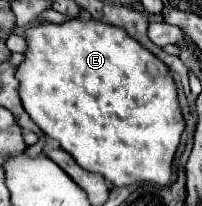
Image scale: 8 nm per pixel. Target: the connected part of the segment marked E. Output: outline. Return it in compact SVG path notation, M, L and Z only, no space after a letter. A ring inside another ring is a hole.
M74 18L64 24L36 24L26 30L26 42L26 60L18 66L16 78L20 80L22 106L40 130L48 138L58 140L84 170L102 174L112 186L130 186L136 182L168 186L172 162L186 128L168 66L128 36L124 28L92 18Z

